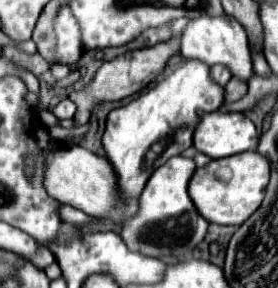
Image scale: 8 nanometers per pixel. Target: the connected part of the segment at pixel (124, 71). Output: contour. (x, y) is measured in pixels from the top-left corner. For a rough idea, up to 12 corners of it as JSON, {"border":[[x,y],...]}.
{"border":[[180,35],[104,63],[92,83],[70,93],[74,125],[94,103],[122,101],[164,73]]}

